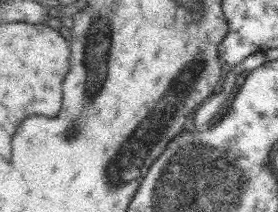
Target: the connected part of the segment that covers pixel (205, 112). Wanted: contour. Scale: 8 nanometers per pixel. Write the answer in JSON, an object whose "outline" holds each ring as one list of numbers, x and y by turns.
{"outline":[[227,69,226,75,222,79,221,87,218,88,218,94,212,94,208,99,202,102,202,105,198,107,194,111,194,116,192,116,192,124,194,124,194,128,197,131,206,130,208,128,208,124,210,124,210,120,214,120,217,118,216,114,220,114,224,108,222,108,222,104,229,101,229,95,234,89,234,80,236,75,232,74,234,69]]}

